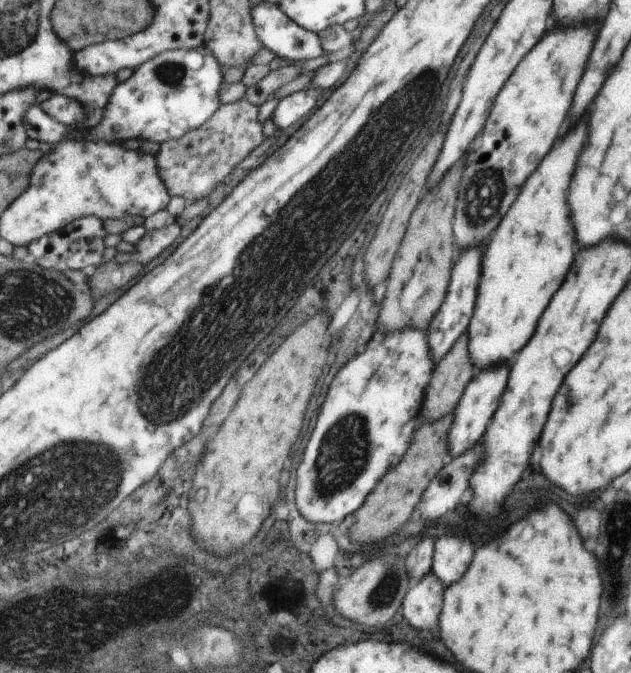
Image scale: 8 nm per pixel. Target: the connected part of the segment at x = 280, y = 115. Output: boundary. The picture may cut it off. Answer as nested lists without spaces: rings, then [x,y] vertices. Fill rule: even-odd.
[[[308,88],[279,100],[270,116],[276,128],[290,128],[294,122],[306,118],[310,110],[316,106],[316,98],[323,92],[320,89]]]

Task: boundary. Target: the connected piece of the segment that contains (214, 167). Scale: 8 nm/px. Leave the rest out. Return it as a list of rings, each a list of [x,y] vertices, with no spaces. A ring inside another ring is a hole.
[[[240,97],[233,103],[220,104],[219,110],[202,127],[195,128],[194,131],[188,131],[186,135],[160,145],[155,157],[158,177],[164,183],[166,191],[171,197],[182,197],[188,204],[191,204],[200,198],[204,198],[204,196],[208,196],[216,188],[217,184],[222,184],[224,178],[232,172],[238,162],[242,162],[252,150],[262,144],[262,140],[264,140],[262,132],[264,132],[262,124],[258,122],[258,107],[252,105],[249,100]]]

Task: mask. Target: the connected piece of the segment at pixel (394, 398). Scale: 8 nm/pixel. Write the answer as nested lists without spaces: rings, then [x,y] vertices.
[[[422,330],[386,332],[338,370],[328,387],[326,400],[320,406],[318,420],[296,472],[295,500],[299,513],[306,520],[319,527],[330,526],[330,522],[334,522],[335,528],[348,514],[359,510],[364,498],[380,479],[403,459],[414,442],[412,434],[415,434],[416,418],[422,408],[426,386],[434,378],[432,370],[434,362],[430,356],[430,346],[426,332]]]

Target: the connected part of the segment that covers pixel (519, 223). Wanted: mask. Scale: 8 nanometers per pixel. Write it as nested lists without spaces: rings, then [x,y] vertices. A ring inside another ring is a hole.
[[[580,122],[560,138],[560,144],[552,148],[552,156],[548,156],[540,168],[536,167],[528,184],[523,184],[520,200],[511,204],[508,220],[500,224],[500,232],[496,232],[486,246],[480,304],[476,304],[476,320],[472,320],[472,328],[468,328],[468,336],[472,336],[468,342],[472,344],[472,362],[482,368],[512,360],[512,356],[530,340],[540,314],[572,266],[576,252],[574,244],[578,242],[566,196],[586,136],[586,122]]]

